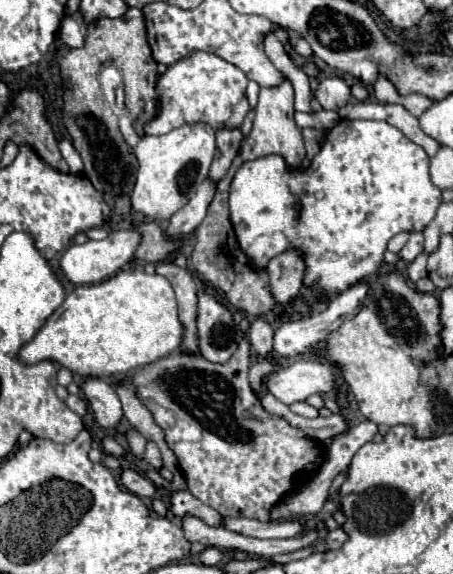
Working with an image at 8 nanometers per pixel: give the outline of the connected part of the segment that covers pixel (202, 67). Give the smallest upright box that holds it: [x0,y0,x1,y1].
[146,52,250,134]

